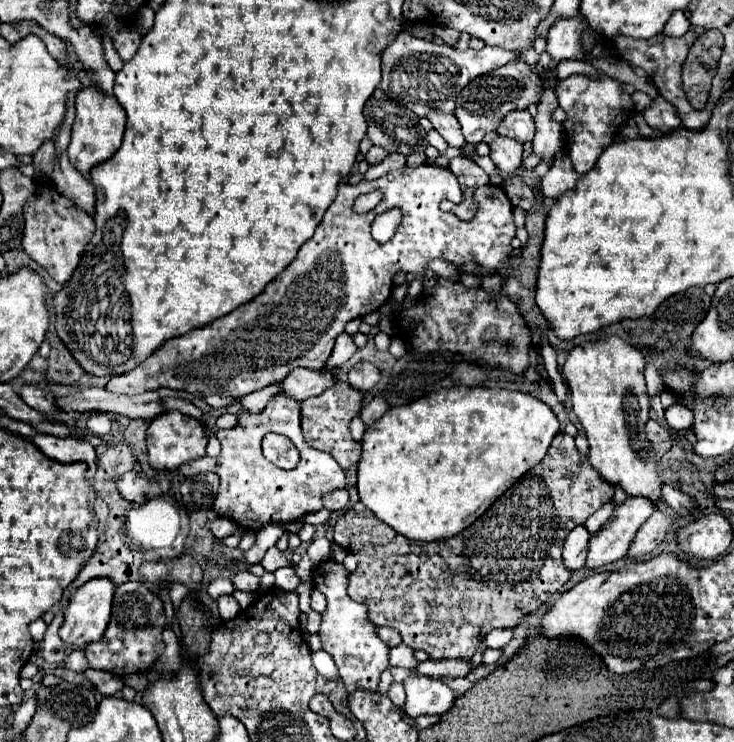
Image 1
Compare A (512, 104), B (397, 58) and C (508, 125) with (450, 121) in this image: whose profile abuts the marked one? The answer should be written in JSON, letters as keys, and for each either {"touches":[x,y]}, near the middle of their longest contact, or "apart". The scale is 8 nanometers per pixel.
{"A":{"touches":[460,127]},"B":{"touches":[439,111]},"C":"apart"}

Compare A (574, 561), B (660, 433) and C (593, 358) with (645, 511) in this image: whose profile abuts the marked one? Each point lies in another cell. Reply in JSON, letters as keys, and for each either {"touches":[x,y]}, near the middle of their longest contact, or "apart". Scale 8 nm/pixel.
{"A":{"touches":[587,550]},"B":"apart","C":{"touches":[643,497]}}

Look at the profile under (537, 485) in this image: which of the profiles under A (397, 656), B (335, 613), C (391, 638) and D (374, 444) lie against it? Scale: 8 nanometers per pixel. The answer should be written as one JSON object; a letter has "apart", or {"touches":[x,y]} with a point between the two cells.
{"A":{"touches":[408,645]},"B":{"touches":[359,602]},"C":{"touches":[394,629]},"D":{"touches":[465,527]}}

